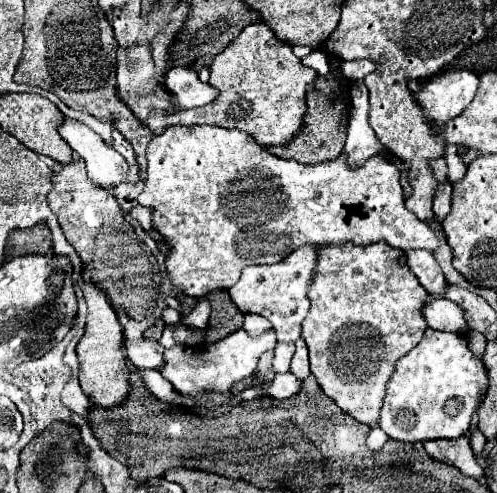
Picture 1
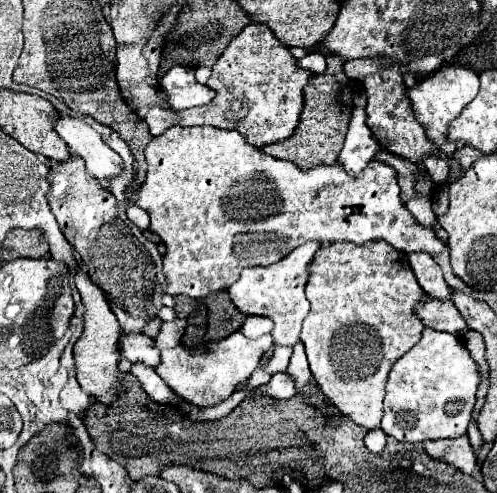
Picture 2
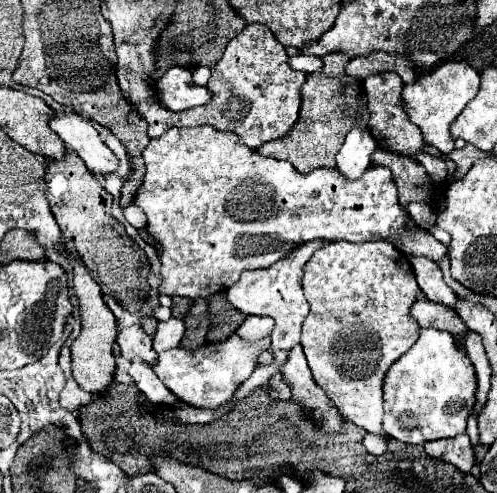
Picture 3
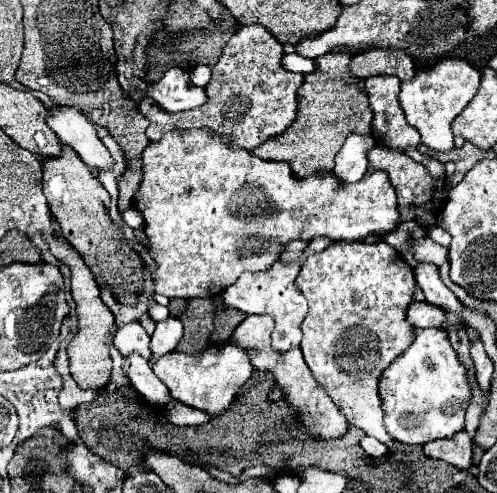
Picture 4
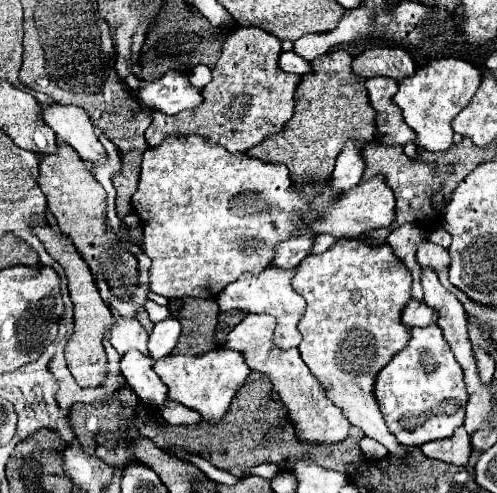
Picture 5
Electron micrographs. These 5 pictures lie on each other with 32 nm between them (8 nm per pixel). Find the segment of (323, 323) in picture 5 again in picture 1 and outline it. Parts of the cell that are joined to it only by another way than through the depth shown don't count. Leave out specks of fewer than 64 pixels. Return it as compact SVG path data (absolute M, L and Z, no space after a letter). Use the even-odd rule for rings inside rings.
M352 242L334 244L332 248L320 248L316 258L316 276L312 288L308 288L310 312L302 322L302 338L308 346L310 370L316 376L320 388L332 398L346 414L374 428L380 418L384 400L384 388L394 372L396 362L408 354L424 336L426 320L422 308L430 294L420 286L416 276L406 264L406 254L390 244L376 242L368 246L356 246Z

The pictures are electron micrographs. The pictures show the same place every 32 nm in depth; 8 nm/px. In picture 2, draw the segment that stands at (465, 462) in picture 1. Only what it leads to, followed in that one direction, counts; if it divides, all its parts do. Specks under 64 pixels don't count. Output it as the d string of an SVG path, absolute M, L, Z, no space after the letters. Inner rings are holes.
M466 434L460 438L452 438L452 440L430 440L430 442L424 442L424 448L432 458L444 460L456 466L464 474L470 474L470 476L480 474L480 466L476 462L474 450Z

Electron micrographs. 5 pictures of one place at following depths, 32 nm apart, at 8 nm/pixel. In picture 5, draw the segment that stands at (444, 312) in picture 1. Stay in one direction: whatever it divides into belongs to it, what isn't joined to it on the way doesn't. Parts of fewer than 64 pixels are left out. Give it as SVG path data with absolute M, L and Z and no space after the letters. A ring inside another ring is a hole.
M410 300L404 306L400 320L404 320L404 324L408 324L408 326L430 326L436 322L436 312L432 308L428 308L424 302Z

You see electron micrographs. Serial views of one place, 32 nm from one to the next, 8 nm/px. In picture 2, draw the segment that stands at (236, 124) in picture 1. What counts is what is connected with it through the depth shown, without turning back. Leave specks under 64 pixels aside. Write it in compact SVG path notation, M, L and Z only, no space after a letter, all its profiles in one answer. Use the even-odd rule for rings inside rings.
M252 22L228 44L224 54L212 66L212 76L208 78L208 88L212 88L216 92L216 96L214 96L214 100L210 104L190 108L190 110L182 110L182 112L174 112L174 110L160 108L160 106L150 106L144 120L148 120L148 128L150 128L152 136L164 134L170 126L210 124L214 128L236 130L236 132L244 134L248 144L252 144L256 148L264 146L264 144L272 144L272 142L282 142L288 136L292 136L294 128L298 126L300 112L302 112L302 106L304 106L302 88L310 80L310 76L312 76L312 72L296 68L292 54L288 52L288 48L280 40L276 40L276 36L272 34L272 30L268 26Z

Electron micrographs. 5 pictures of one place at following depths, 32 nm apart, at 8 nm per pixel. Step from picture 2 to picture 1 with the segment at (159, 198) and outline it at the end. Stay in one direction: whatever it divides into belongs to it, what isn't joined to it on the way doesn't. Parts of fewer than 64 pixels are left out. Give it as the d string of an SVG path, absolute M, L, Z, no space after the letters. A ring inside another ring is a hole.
M170 126L170 128L166 128L162 134L154 136L154 138L150 140L150 144L148 144L148 150L146 150L148 176L146 176L144 190L142 190L142 194L138 196L138 202L140 202L140 206L148 206L148 208L152 208L152 228L154 228L156 232L160 232L160 234L164 236L164 240L168 242L168 246L170 246L170 254L166 256L166 272L168 272L168 278L170 278L170 282L172 282L172 292L188 294L188 296L192 296L192 298L202 298L202 296L206 296L206 294L210 294L210 292L214 292L214 290L228 290L232 284L236 284L236 280L240 278L240 272L242 272L244 266L250 266L250 264L276 264L276 262L280 262L282 258L286 258L290 252L294 252L296 248L300 248L300 246L304 246L304 244L318 244L318 246L324 246L324 244L344 244L344 242L354 242L354 244L364 244L364 246L366 246L366 244L374 244L374 242L384 240L384 242L388 242L390 246L400 248L400 250L428 250L428 252L436 252L436 250L440 248L440 242L438 242L436 234L432 232L432 228L430 228L428 224L420 222L410 210L406 210L406 206L404 206L404 198L402 198L402 186L400 186L400 182L398 182L398 180L400 180L400 170L398 170L390 160L386 160L382 154L386 154L386 152L380 152L380 154L372 156L372 158L364 164L364 168L358 168L358 170L350 170L348 164L346 164L346 158L344 158L344 156L338 156L338 158L332 160L332 162L322 162L322 164L316 164L316 166L304 166L304 164L296 164L294 160L282 160L282 158L278 158L278 156L272 156L270 152L266 152L264 146L256 144L252 136L248 136L248 134L244 134L244 132L238 132L238 130L224 130L224 128L218 128L218 126Z

